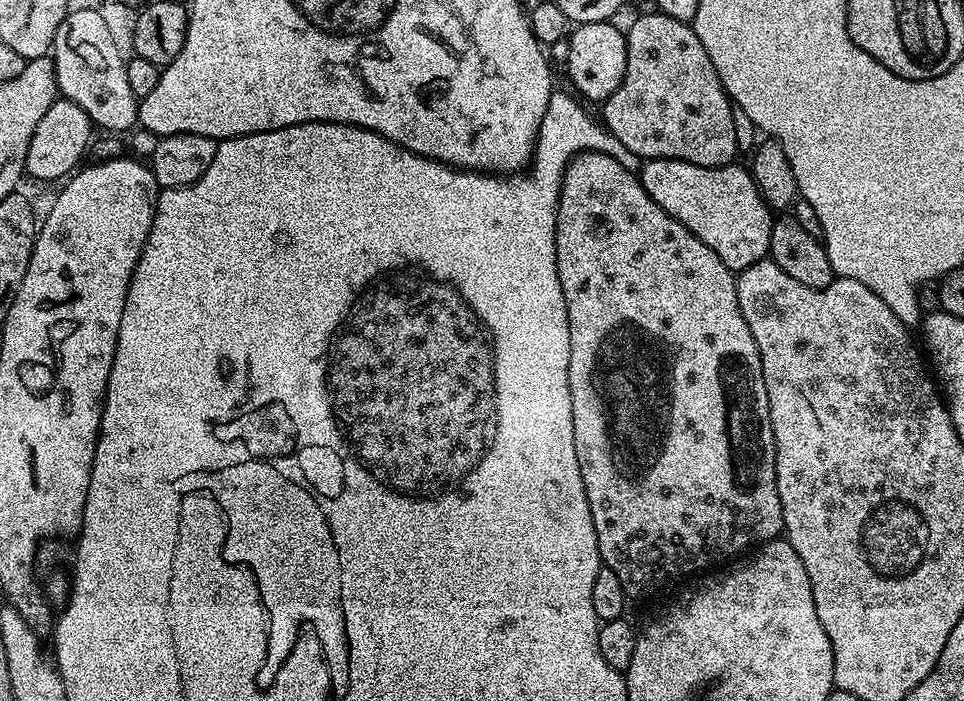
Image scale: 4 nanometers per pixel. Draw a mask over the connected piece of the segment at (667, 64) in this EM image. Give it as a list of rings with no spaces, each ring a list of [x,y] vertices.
[[[659,10],[651,11],[626,28],[626,74],[618,90],[603,101],[604,128],[618,138],[626,150],[638,154],[645,161],[681,160],[707,168],[721,168],[724,164],[733,163],[737,159],[738,116],[732,101],[724,93],[722,82],[714,70],[714,62],[710,62],[710,54],[706,54],[706,46],[698,42],[698,34],[691,23],[670,18]]]

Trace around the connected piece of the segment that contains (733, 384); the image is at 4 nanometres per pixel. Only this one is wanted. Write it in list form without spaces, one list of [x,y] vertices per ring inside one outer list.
[[[580,152],[564,167],[556,211],[556,261],[570,326],[567,378],[571,412],[574,414],[574,448],[587,501],[590,502],[594,530],[598,534],[601,565],[618,574],[618,582],[622,582],[625,592],[635,594],[660,588],[691,572],[703,573],[721,562],[747,553],[753,546],[763,546],[769,540],[777,539],[784,531],[784,519],[776,485],[776,443],[770,426],[766,382],[762,378],[762,362],[754,334],[750,334],[750,326],[746,318],[742,318],[742,310],[738,306],[736,276],[726,262],[722,262],[706,242],[694,238],[682,222],[670,218],[670,214],[666,214],[666,210],[646,194],[637,173],[626,170],[622,162],[610,158],[605,152]]]

